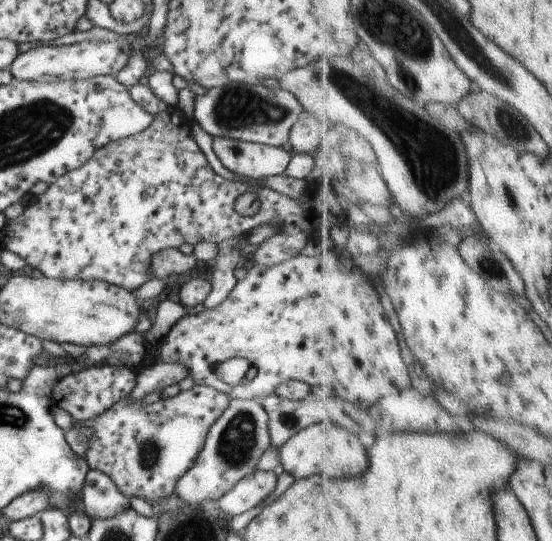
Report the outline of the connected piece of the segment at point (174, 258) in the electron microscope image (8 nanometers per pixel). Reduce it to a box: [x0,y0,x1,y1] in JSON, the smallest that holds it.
[148,249,201,281]

